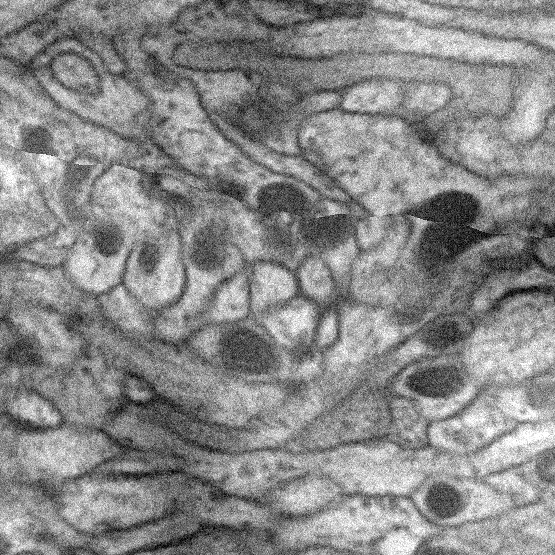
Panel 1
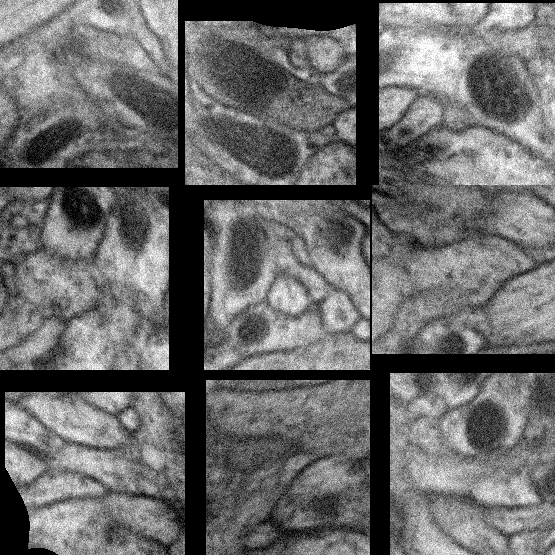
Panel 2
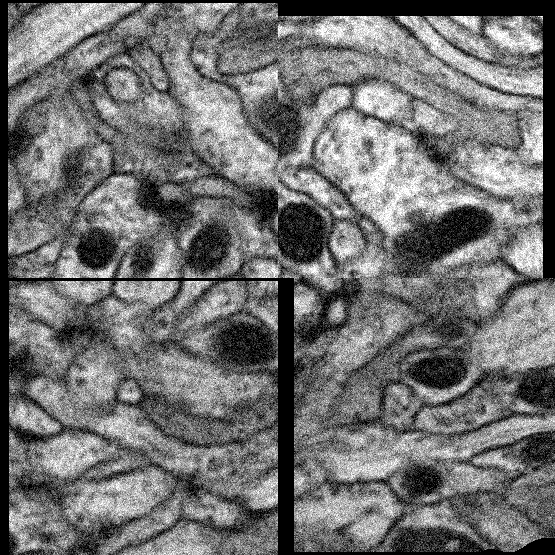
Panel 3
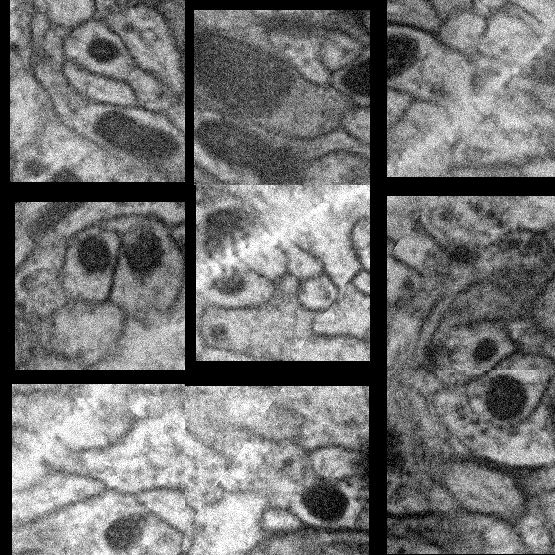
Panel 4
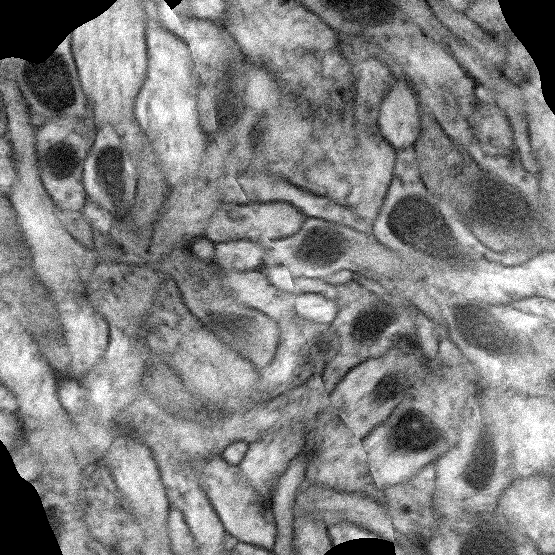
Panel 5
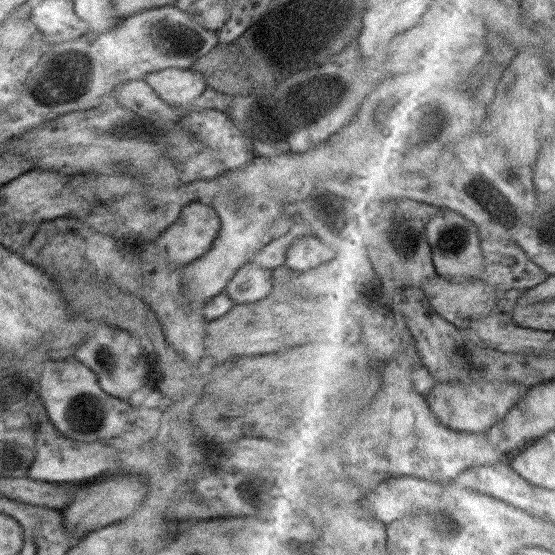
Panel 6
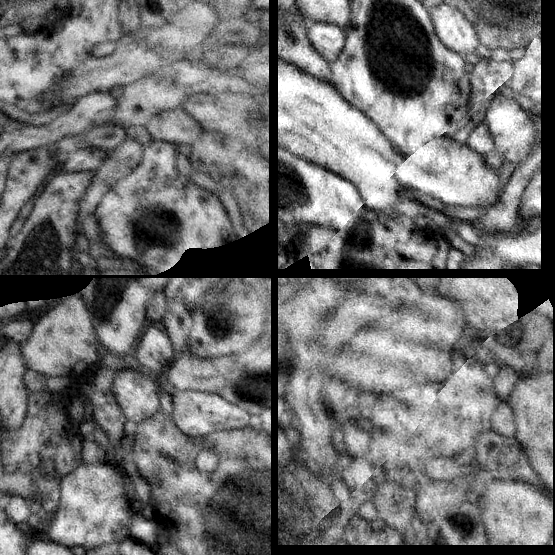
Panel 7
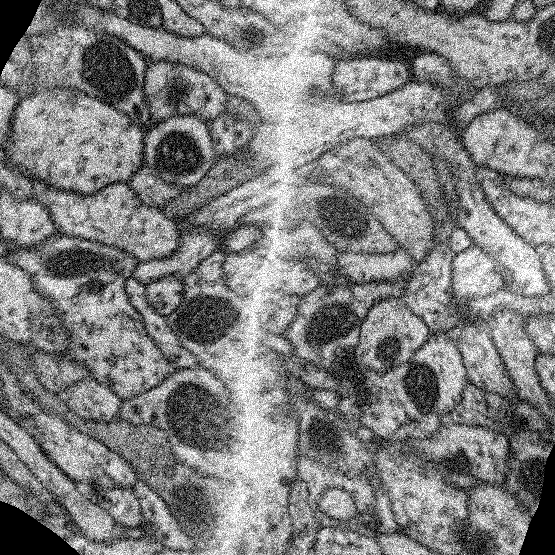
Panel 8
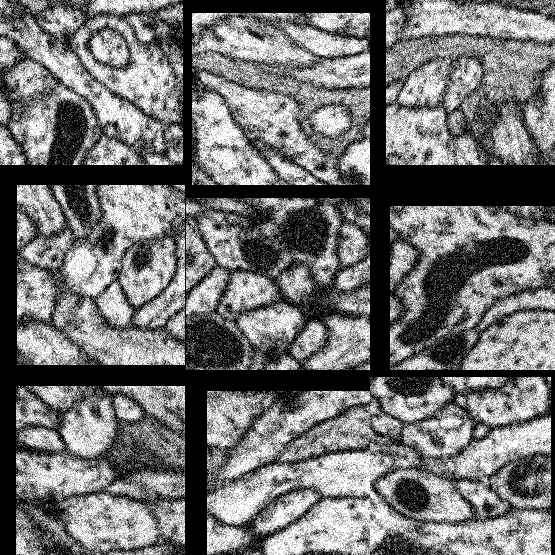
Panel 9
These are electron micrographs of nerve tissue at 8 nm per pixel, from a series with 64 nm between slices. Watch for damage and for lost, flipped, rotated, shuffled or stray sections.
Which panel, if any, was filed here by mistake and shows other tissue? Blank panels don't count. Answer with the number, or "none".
7

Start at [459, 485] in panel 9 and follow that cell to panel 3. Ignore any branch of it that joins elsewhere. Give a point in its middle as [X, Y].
[500, 458]

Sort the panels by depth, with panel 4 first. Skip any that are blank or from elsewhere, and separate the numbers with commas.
4, 6, 2, 5, 8, 3, 1, 9

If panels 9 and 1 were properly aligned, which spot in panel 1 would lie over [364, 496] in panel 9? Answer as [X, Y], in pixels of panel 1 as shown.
[373, 494]

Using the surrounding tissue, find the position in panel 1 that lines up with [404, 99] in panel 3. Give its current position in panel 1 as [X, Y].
[392, 87]

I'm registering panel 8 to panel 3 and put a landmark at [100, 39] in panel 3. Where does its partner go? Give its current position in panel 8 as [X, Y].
[342, 551]

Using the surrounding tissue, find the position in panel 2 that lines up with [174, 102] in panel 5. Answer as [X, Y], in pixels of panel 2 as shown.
[462, 266]

